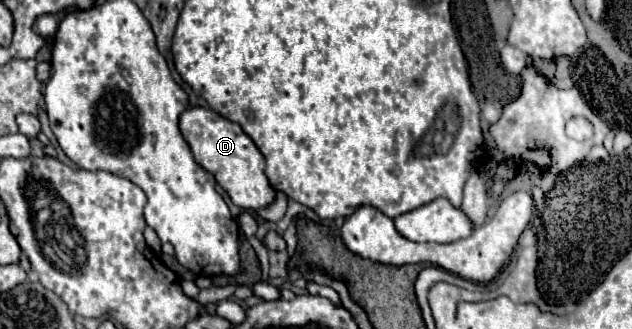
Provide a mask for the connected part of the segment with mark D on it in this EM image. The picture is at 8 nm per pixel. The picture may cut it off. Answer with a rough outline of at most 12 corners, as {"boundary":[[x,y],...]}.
{"boundary":[[188,107],[180,131],[232,203],[272,203],[264,157],[238,123]]}

